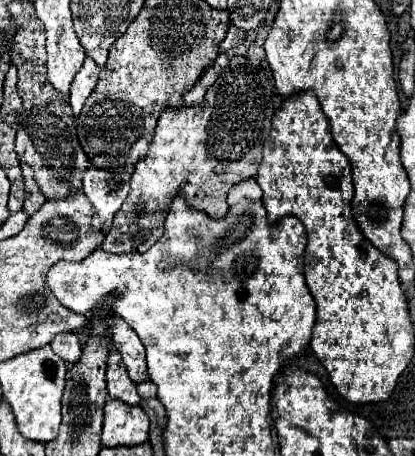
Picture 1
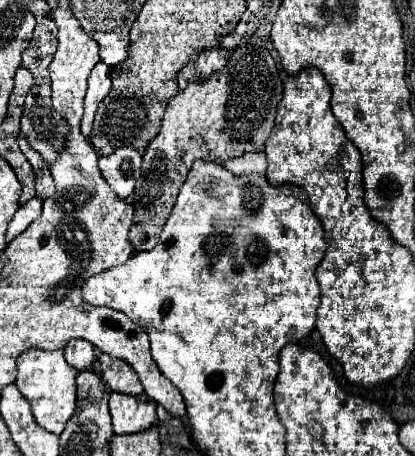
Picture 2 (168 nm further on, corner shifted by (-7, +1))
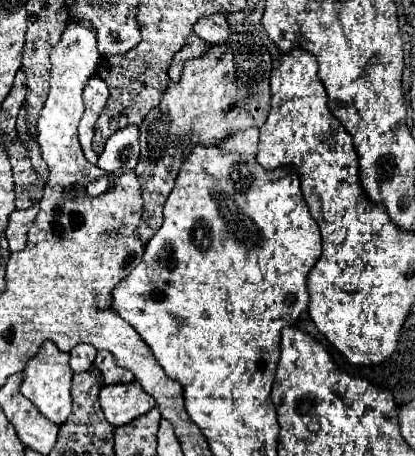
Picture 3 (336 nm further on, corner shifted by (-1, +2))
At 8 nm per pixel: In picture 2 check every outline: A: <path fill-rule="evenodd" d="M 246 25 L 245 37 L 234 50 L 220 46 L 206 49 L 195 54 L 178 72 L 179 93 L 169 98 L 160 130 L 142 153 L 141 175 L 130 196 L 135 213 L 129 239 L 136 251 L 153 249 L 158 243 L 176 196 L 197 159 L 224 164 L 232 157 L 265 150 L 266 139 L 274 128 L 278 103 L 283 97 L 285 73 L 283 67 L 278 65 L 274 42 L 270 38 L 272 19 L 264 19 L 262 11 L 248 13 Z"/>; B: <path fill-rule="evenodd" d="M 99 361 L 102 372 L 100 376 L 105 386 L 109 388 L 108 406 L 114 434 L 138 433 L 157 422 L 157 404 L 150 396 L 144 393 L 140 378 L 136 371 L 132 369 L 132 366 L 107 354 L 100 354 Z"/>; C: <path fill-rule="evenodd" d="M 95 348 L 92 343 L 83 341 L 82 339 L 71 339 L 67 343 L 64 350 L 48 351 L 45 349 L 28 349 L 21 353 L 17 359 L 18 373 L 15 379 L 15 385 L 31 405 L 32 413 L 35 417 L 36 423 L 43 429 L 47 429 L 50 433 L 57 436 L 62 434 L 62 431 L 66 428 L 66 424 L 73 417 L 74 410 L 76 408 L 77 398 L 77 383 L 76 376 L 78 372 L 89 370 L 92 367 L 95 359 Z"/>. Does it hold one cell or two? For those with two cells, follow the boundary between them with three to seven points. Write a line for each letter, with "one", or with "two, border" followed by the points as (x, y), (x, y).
A: two, border (229, 50), (225, 65), (205, 78), (190, 79), (184, 88), (179, 91)
B: two, border (109, 390), (116, 390), (127, 394), (143, 393)
C: two, border (63, 350), (65, 360), (79, 371)

